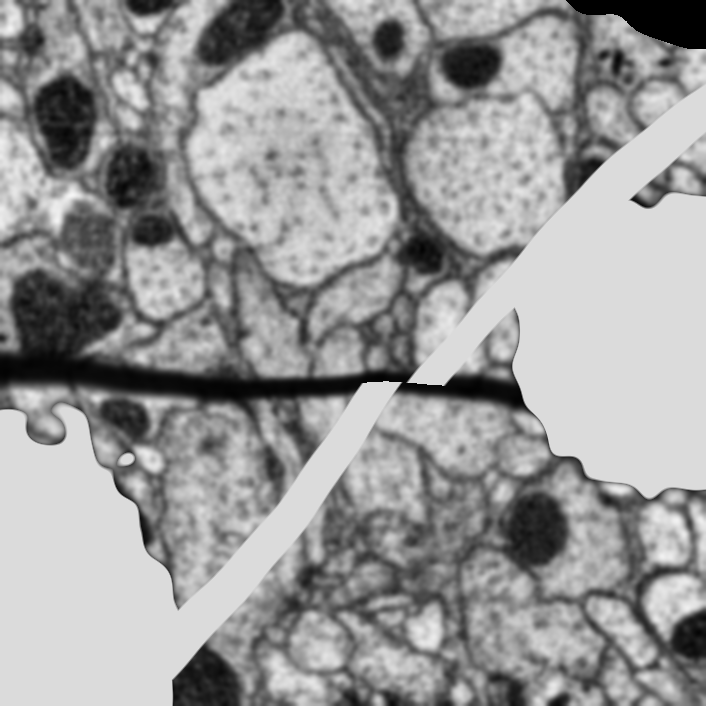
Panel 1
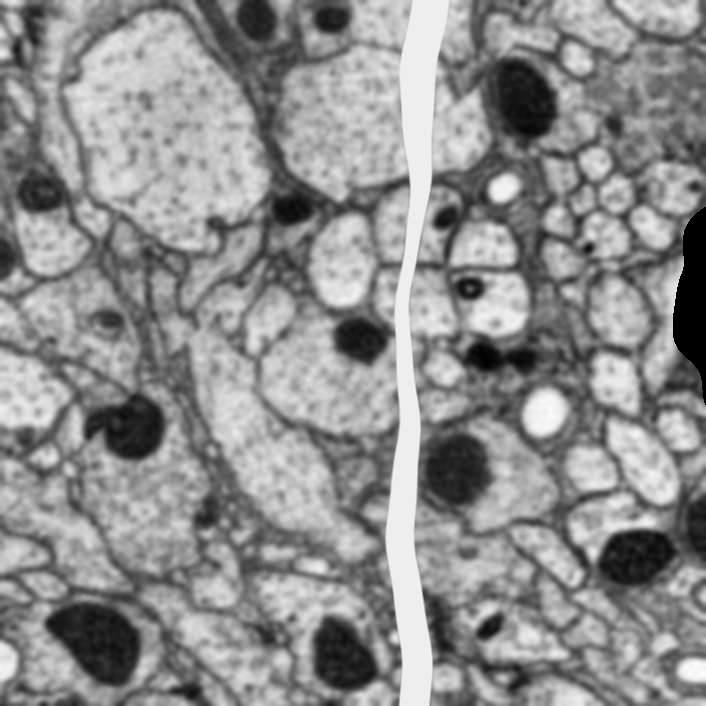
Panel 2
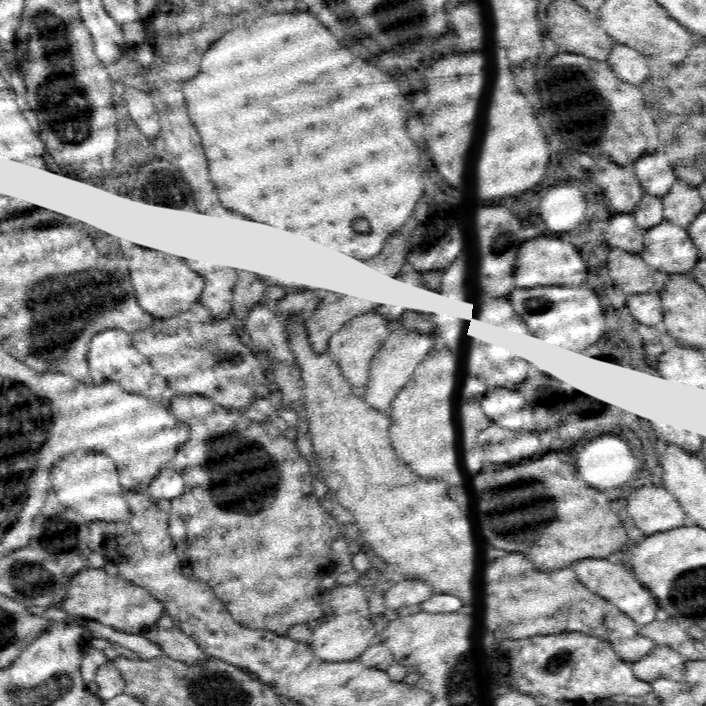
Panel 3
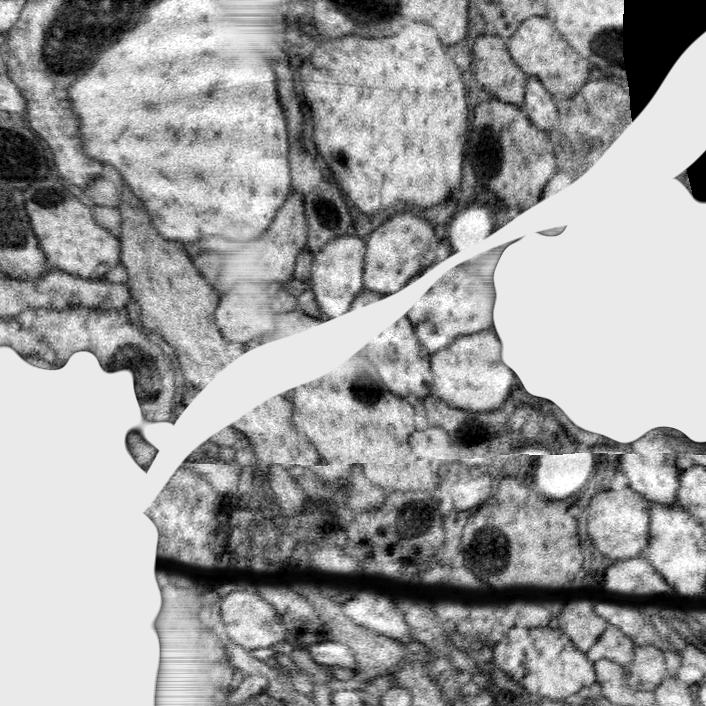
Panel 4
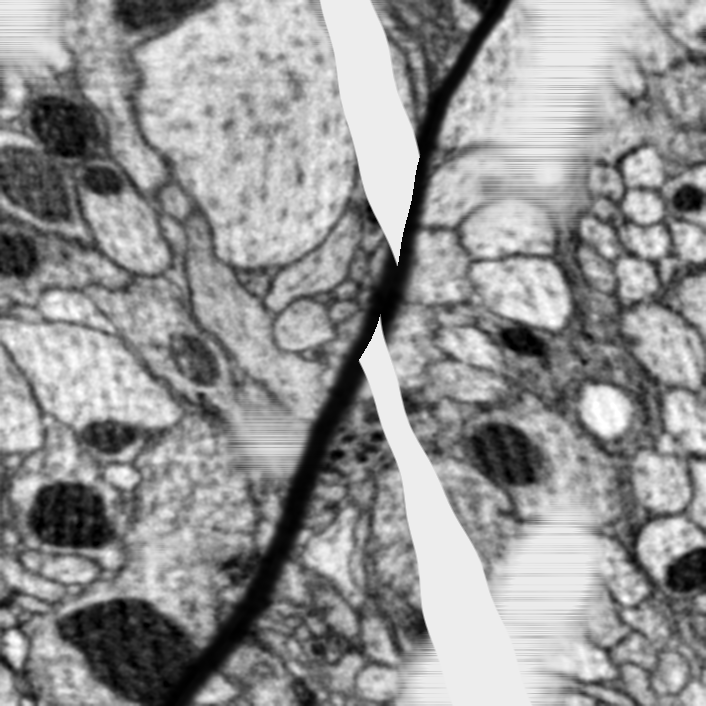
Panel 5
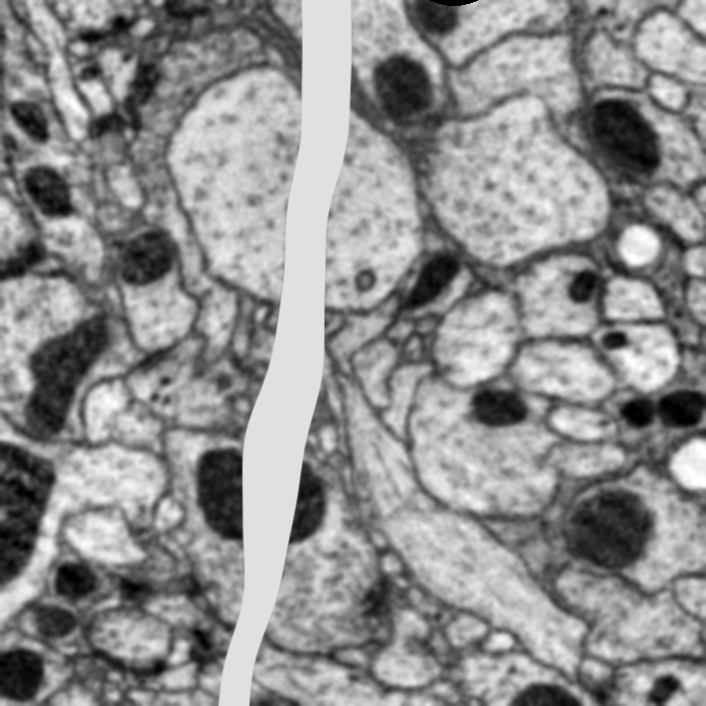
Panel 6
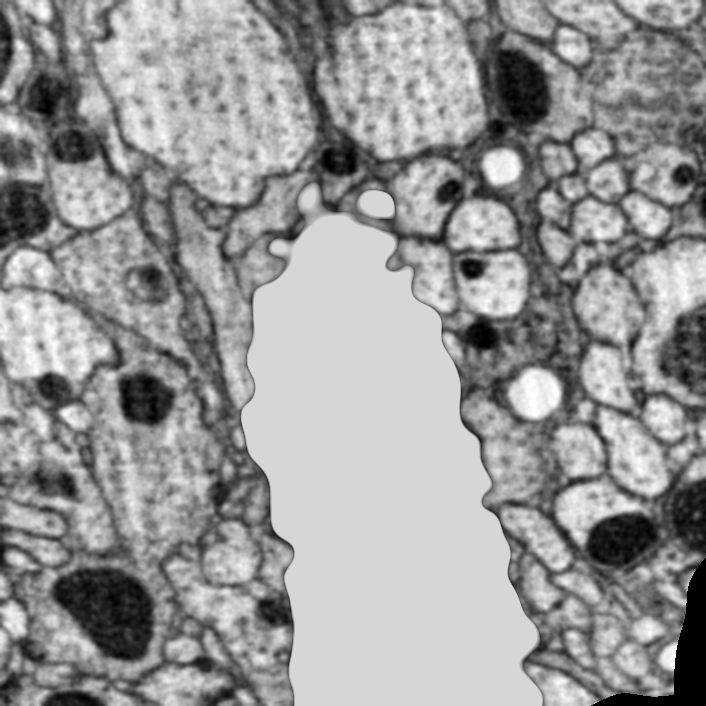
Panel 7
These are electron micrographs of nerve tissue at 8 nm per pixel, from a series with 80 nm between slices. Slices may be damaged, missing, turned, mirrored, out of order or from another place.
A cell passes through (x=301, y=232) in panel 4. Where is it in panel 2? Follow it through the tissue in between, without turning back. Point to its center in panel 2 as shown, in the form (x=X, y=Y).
(x=242, y=246)

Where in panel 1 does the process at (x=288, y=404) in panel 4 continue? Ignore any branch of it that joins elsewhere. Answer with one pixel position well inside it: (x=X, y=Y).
(x=376, y=474)

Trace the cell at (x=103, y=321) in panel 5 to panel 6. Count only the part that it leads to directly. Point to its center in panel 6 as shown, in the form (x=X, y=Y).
(x=109, y=414)

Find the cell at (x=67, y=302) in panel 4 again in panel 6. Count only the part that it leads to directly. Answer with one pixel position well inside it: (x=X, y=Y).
(x=33, y=347)

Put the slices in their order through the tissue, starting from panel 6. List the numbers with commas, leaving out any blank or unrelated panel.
6, 3, 2, 7, 1, 5, 4

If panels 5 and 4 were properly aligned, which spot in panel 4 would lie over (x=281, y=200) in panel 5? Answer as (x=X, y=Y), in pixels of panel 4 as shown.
(x=215, y=188)

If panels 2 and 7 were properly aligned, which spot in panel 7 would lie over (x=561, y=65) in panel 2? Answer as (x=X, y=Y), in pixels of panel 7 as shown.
(x=553, y=50)

